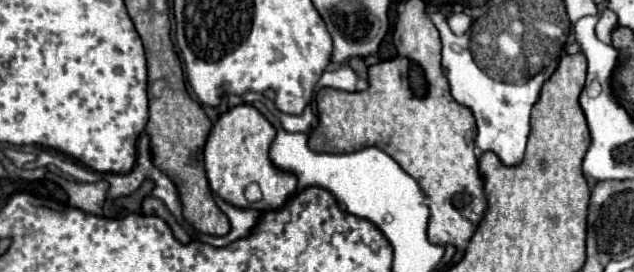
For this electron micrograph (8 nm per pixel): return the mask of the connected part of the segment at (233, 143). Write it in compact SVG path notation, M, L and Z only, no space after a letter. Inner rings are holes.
M239 105L215 123L207 145L205 145L205 171L209 179L209 187L229 205L239 209L257 209L257 211L275 211L281 209L289 195L297 189L297 179L291 173L283 173L273 167L269 161L269 145L275 139L273 125L253 107ZM249 183L259 183L263 191L263 199L249 203L245 199L245 187Z

